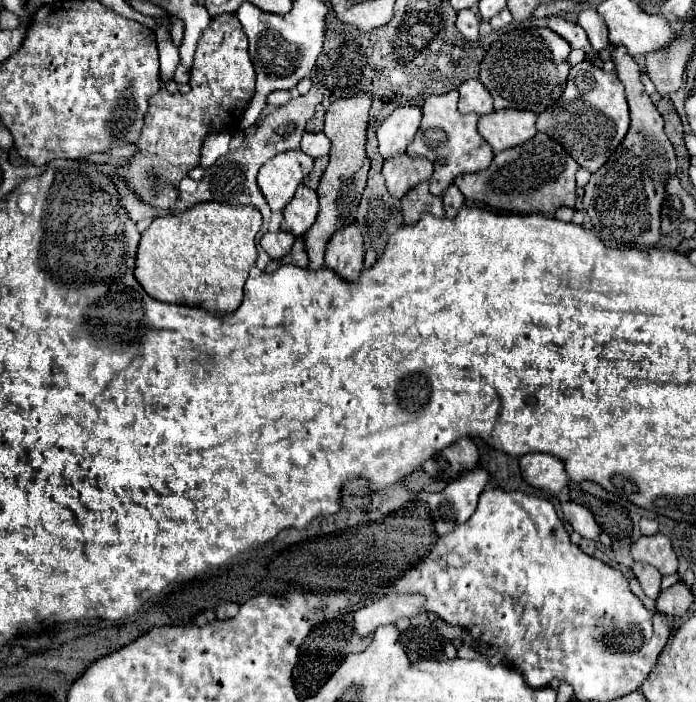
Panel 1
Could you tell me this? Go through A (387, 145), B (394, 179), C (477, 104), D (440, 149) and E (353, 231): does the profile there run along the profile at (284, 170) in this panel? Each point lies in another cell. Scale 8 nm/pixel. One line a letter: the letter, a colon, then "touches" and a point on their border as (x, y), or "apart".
A: apart
B: apart
C: apart
D: apart
E: apart

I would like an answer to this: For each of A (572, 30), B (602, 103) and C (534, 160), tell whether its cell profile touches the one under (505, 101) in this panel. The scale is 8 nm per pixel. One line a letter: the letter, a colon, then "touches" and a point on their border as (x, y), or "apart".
A: touches (561, 36)
B: touches (561, 93)
C: apart

